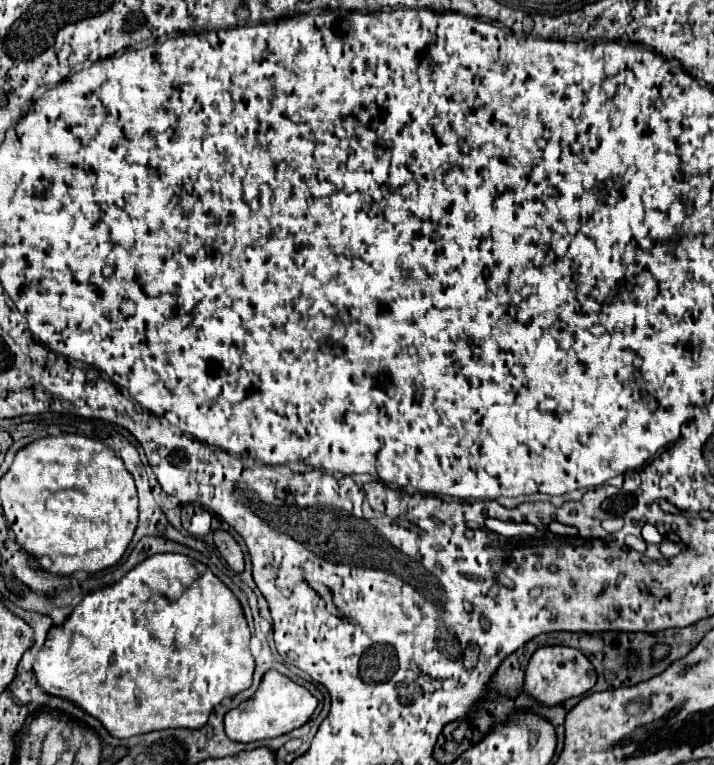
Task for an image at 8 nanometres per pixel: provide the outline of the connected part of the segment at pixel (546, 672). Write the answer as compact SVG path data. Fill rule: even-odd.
M540 647L532 657L524 673L524 693L528 693L536 703L544 707L554 707L570 697L580 697L590 691L596 683L596 671L592 663L572 647Z

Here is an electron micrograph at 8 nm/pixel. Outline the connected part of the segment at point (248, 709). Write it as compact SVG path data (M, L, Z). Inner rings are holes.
M270 669L264 675L256 693L246 703L242 703L240 707L230 709L226 713L226 717L224 717L226 735L238 743L252 743L258 739L280 737L280 735L296 729L296 727L308 723L316 705L318 705L318 699L308 689L296 685L292 679L282 675L280 671Z

